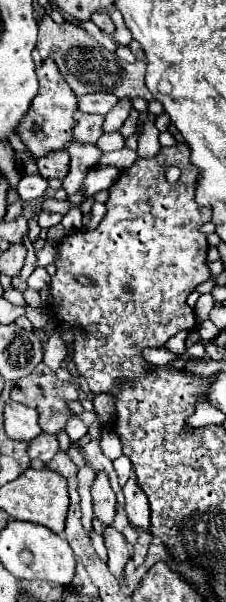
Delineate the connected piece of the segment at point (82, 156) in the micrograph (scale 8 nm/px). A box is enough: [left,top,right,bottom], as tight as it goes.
[61,144,101,196]

